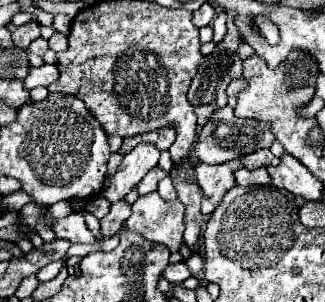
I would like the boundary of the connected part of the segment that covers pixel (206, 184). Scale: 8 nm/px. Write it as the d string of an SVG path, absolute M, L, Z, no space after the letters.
M229 160L223 164L197 164L195 166L195 178L203 190L203 206L201 212L205 216L209 216L213 212L213 208L221 202L223 194L227 192L227 188L235 186L235 178L233 172L241 168L241 160Z

